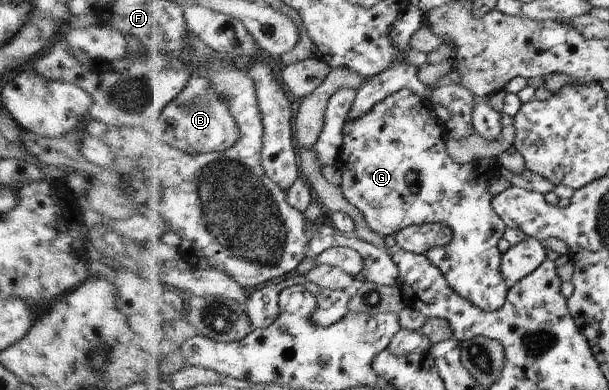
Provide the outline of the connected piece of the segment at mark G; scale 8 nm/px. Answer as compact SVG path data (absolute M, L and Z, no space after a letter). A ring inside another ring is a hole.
M405 88L398 90L397 94L389 96L387 100L379 102L369 114L357 118L355 122L353 122L353 120L347 120L344 133L344 147L337 164L337 167L342 171L343 192L349 199L349 202L355 204L355 206L357 206L357 208L365 215L370 228L381 236L396 237L397 232L411 225L431 223L446 224L453 231L451 242L444 247L431 248L431 250L425 252L425 256L428 257L437 268L440 268L441 272L444 272L445 280L448 280L449 286L451 286L455 292L460 293L462 297L465 297L465 300L469 300L471 304L477 305L477 308L486 311L496 311L503 307L507 299L509 288L508 284L505 284L503 274L501 274L501 252L497 250L497 244L499 244L499 240L501 240L501 236L503 236L505 221L501 220L500 216L497 216L496 209L491 206L491 198L493 198L493 196L491 196L491 192L489 192L489 184L487 184L487 180L493 180L493 178L499 174L499 164L497 164L498 157L480 158L474 160L472 163L464 165L453 162L453 160L449 158L447 152L445 152L447 134L440 119L433 113L433 109L430 107L428 101L423 100L420 96L413 94L411 90Z

